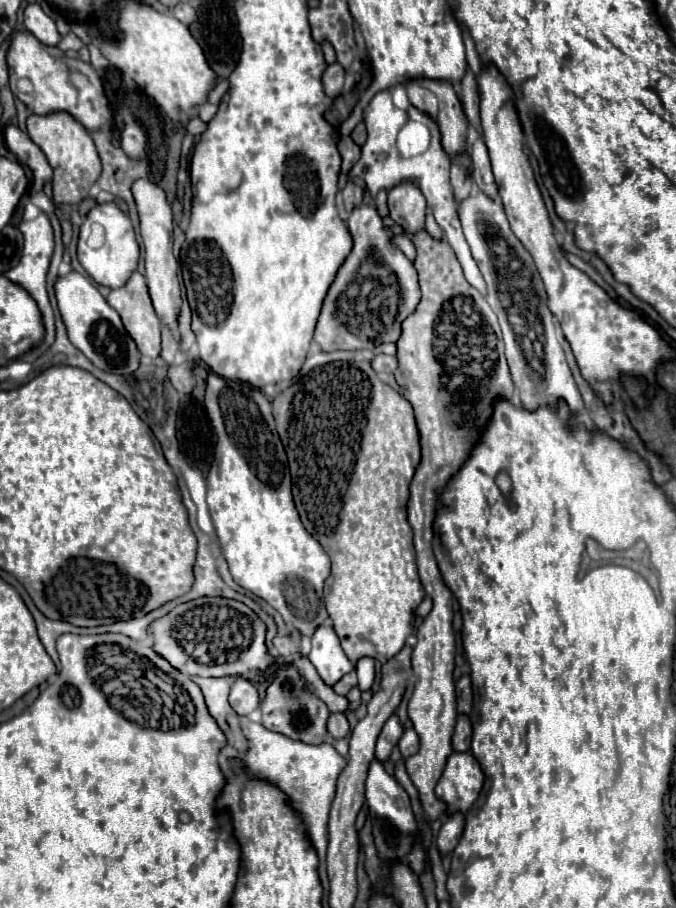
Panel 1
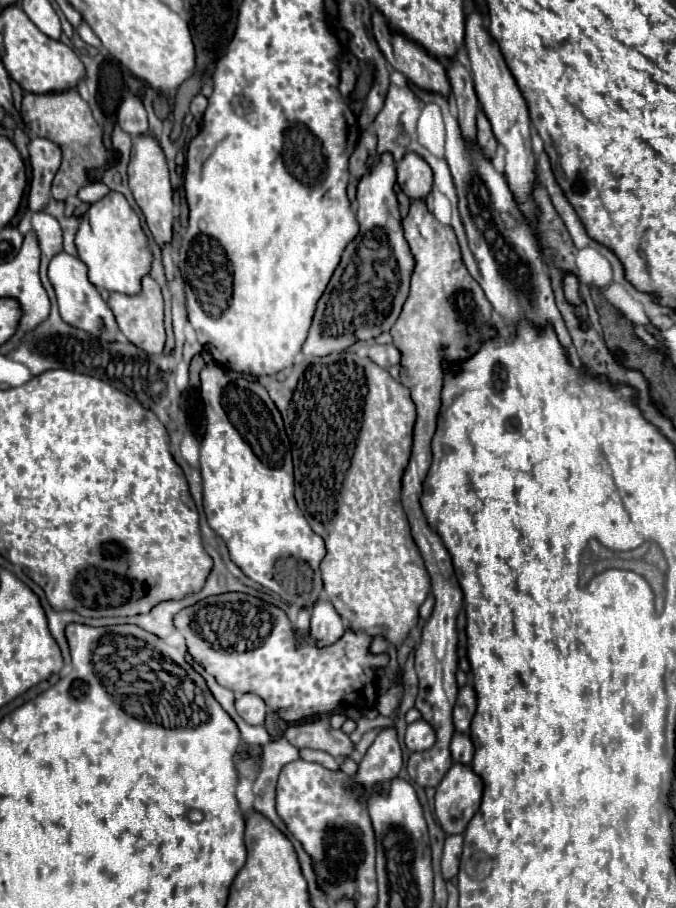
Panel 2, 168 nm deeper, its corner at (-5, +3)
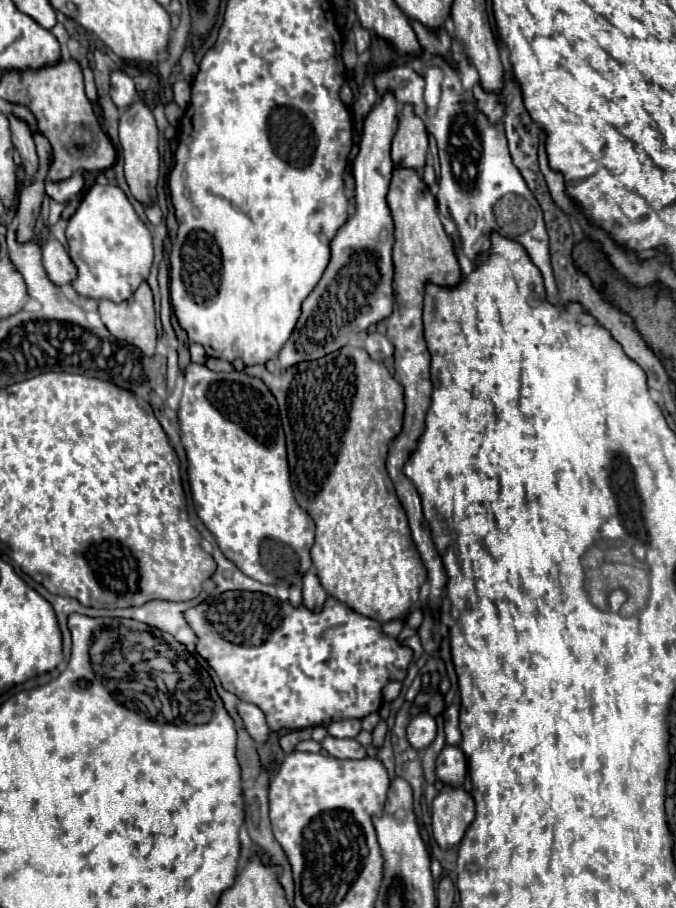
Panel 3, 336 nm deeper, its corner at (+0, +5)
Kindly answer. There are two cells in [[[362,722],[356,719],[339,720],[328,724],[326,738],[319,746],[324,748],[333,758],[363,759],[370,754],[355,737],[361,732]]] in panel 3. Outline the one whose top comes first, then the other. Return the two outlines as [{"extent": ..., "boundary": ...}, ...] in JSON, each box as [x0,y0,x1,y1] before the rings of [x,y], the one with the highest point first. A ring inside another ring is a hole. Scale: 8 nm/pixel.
[{"extent":[326,719,362,739],"boundary":[[[345,719],[339,720],[338,722],[333,722],[328,724],[326,727],[327,735],[332,736],[332,738],[352,738],[355,739],[357,735],[361,732],[362,722],[356,719]]]},{"extent":[319,738,370,759],"boundary":[[[326,738],[319,744],[333,758],[339,759],[363,759],[370,754],[370,751],[365,749],[359,742],[352,738]]]}]

